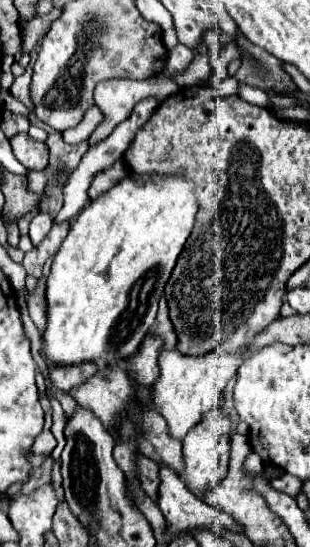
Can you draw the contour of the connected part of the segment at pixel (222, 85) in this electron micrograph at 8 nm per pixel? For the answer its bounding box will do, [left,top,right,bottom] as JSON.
[215,76,239,96]

